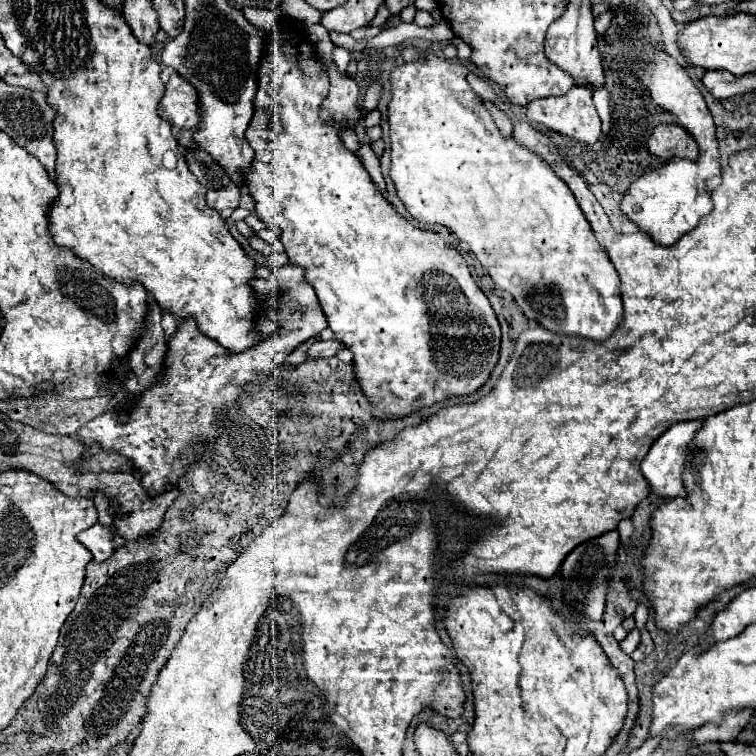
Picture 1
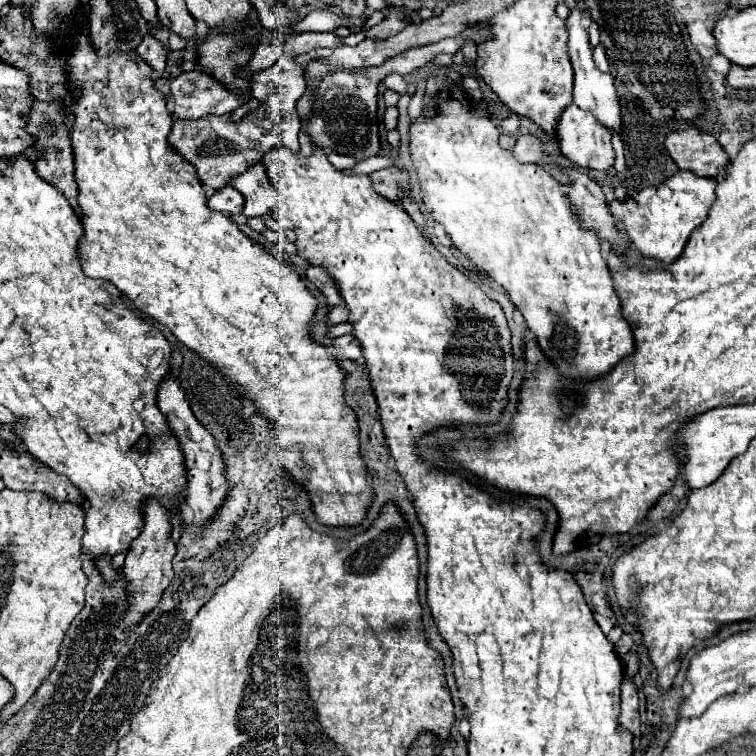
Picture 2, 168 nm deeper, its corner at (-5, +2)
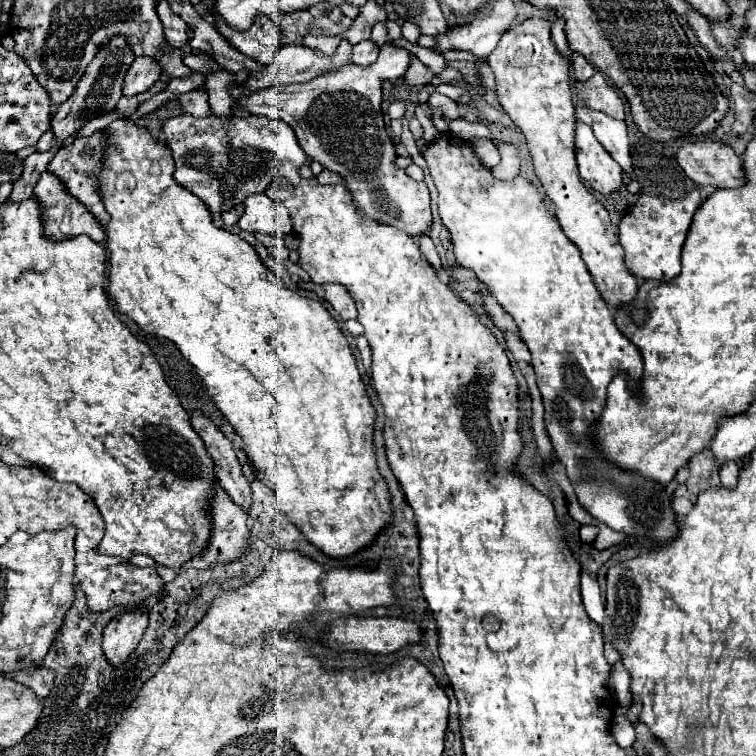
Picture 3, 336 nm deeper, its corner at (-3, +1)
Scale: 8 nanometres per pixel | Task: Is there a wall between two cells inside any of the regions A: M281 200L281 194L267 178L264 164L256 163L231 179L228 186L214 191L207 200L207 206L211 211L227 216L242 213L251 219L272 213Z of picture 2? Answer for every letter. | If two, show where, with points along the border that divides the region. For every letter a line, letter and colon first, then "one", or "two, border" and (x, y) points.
A: two, border (229, 184), (243, 198), (242, 212)

